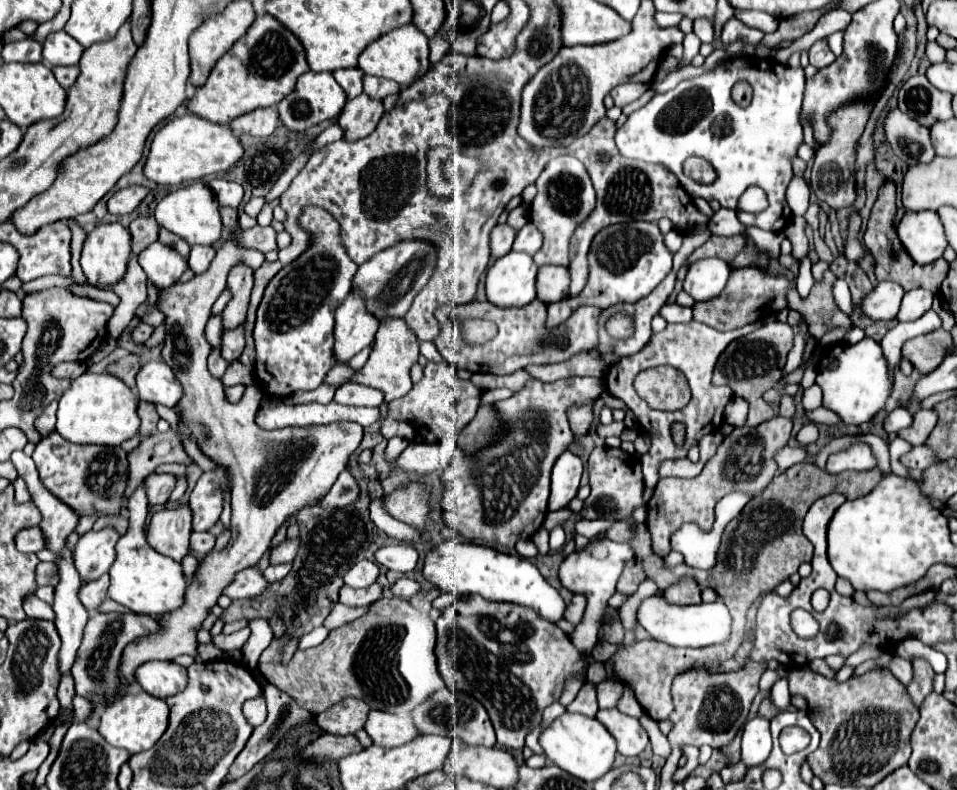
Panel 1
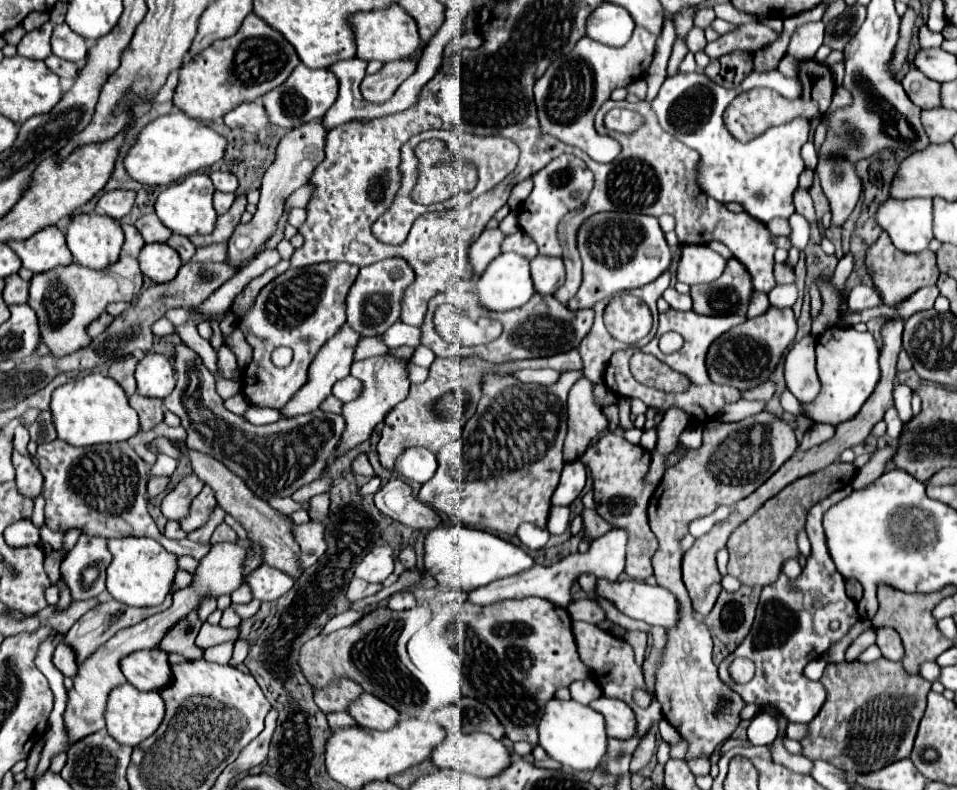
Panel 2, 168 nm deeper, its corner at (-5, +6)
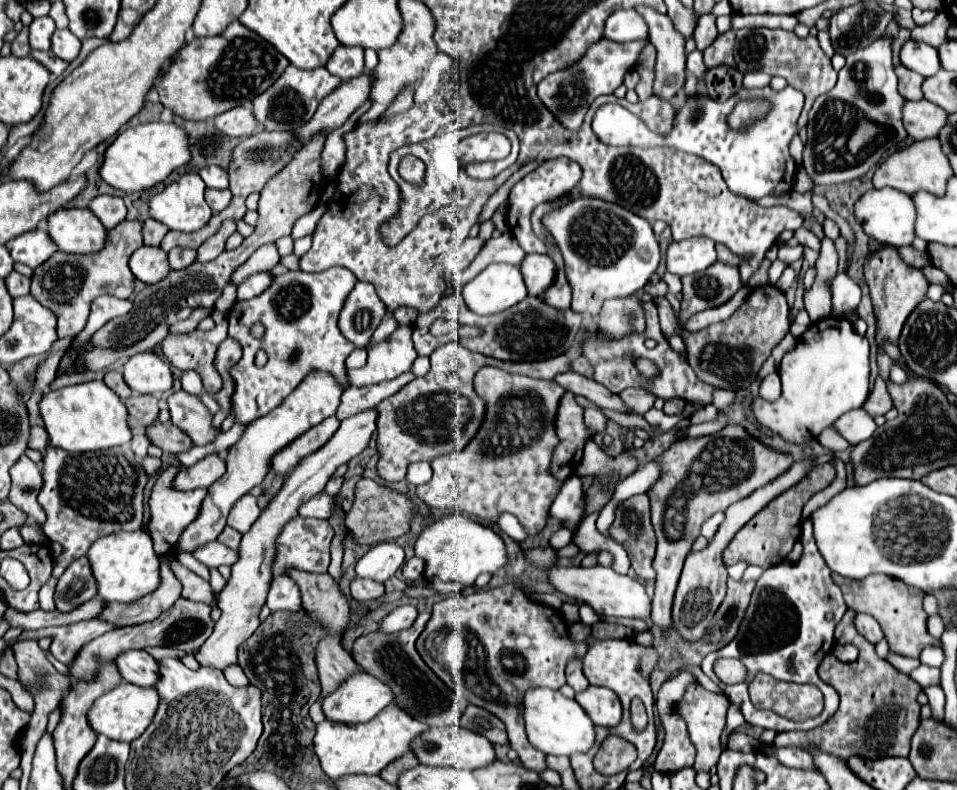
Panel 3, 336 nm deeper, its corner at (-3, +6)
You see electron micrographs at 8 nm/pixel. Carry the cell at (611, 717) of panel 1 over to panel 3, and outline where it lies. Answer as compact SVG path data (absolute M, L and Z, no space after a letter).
M588 686L584 692L576 694L576 702L584 708L590 720L598 726L612 728L622 718L622 706L618 696L602 686Z

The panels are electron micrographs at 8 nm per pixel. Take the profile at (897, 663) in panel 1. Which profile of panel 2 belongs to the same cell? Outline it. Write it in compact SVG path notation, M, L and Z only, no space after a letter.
M876 628L876 644L882 650L882 656L888 660L902 660L904 658L904 646L894 628Z

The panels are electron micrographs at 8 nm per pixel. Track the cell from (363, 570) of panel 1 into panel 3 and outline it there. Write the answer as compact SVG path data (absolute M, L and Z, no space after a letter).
M382 542L372 546L356 564L358 578L386 582L404 564L404 550L396 542Z

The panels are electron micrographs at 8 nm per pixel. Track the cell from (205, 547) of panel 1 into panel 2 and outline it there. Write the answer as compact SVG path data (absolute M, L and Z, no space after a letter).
M222 522L222 524L218 524L218 526L216 526L216 530L214 530L212 538L210 538L210 544L218 544L218 542L232 542L232 540L236 540L236 532L234 532L230 526L226 526L226 524Z

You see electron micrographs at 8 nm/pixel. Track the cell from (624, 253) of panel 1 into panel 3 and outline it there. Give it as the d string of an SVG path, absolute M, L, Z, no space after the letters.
M580 196L548 212L542 218L544 228L558 244L566 278L572 288L572 310L596 316L608 298L624 298L642 290L660 262L658 240L648 220L630 210L590 196Z

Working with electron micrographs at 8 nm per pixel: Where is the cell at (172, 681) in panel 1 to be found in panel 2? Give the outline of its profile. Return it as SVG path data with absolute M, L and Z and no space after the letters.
M138 650L126 656L120 668L138 690L162 690L172 680L172 668L164 650Z

